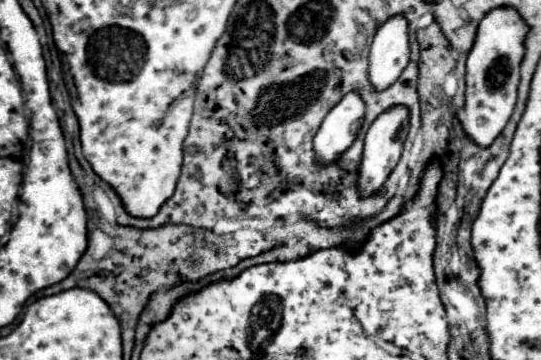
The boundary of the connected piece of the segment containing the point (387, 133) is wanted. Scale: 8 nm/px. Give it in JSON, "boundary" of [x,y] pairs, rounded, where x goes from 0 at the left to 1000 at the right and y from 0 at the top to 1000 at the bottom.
{"boundary":[[[728,292],[725,303],[713,303],[695,336],[684,347],[677,369],[677,397],[673,397],[673,431],[669,431],[669,458],[662,475],[662,514],[669,542],[688,542],[695,536],[706,508],[717,497],[725,469],[736,458],[739,431],[743,431],[743,403],[754,381],[754,347],[758,347],[758,314],[747,303],[747,292]]]}

